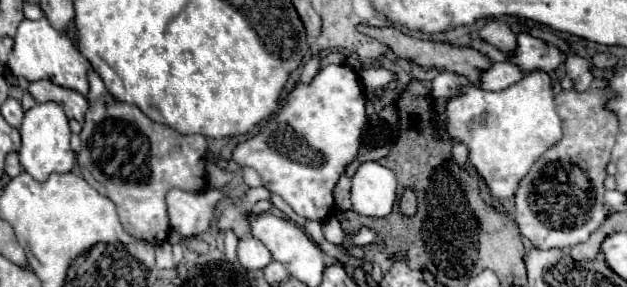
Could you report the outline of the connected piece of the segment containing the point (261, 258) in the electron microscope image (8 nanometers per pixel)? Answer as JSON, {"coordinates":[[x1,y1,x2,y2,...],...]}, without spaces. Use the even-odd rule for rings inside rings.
{"coordinates":[[251,235,239,239,237,255,239,255,241,265,243,265,247,271,263,269,263,267,267,267,267,265,273,261,269,249,267,249,259,239,255,239,255,237,251,237]]}

